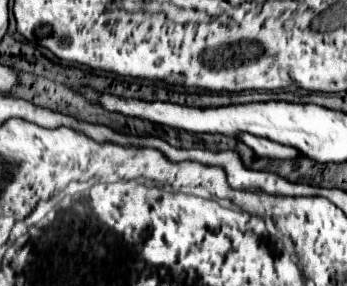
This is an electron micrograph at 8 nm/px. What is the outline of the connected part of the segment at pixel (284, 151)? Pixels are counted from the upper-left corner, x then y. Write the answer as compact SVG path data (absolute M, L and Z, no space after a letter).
M240 134L236 136L238 140L242 140L246 146L250 146L258 156L262 158L276 158L276 160L292 160L292 158L298 158L300 152L292 146L284 146L284 144L278 144L278 142L272 142L268 138L258 138L258 136L252 136L252 134Z

